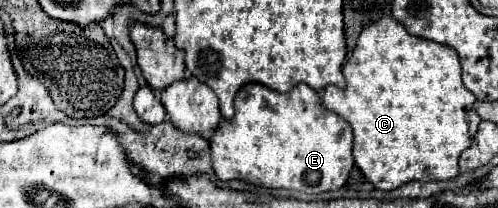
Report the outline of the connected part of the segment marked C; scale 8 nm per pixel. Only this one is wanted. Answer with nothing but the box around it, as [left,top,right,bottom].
[321,16,481,192]

